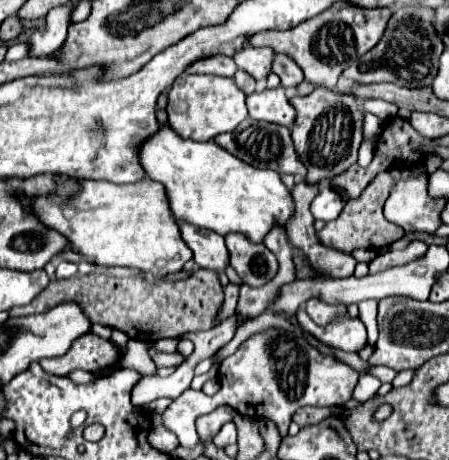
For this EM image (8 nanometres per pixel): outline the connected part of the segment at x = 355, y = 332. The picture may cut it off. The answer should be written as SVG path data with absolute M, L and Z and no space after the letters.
M300 308L296 312L296 320L308 334L312 334L322 344L330 344L346 352L358 352L366 344L366 328L360 318L340 316L326 326L316 326L310 318L306 318L304 308Z

